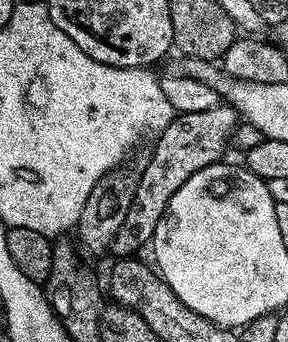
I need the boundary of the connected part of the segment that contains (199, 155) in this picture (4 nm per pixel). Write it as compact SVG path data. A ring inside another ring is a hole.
M219 104L212 108L207 108L205 112L192 112L191 114L178 114L172 124L168 124L168 128L164 128L162 134L157 135L156 141L153 143L154 151L150 154L150 163L146 167L141 167L138 186L134 189L134 199L128 208L128 216L124 216L124 224L120 224L120 232L114 238L112 247L113 253L118 258L128 258L139 253L138 249L142 245L153 243L154 233L156 232L156 224L160 224L160 216L166 214L166 209L170 206L172 196L176 196L180 184L184 184L184 180L188 180L188 176L192 176L196 172L200 172L200 168L208 168L213 162L223 161L227 157L226 149L232 146L234 131L240 123L240 115L232 106Z

